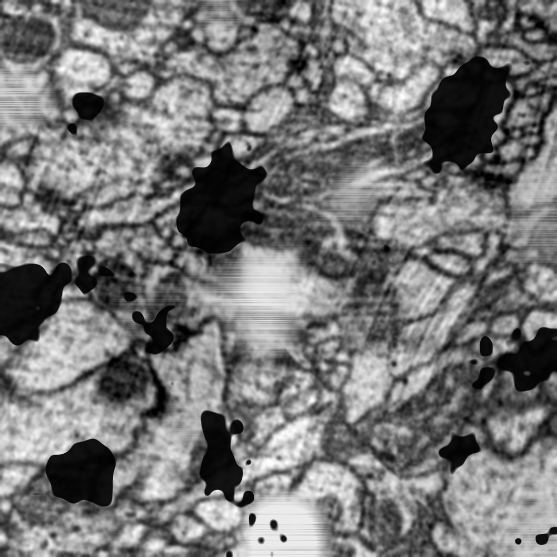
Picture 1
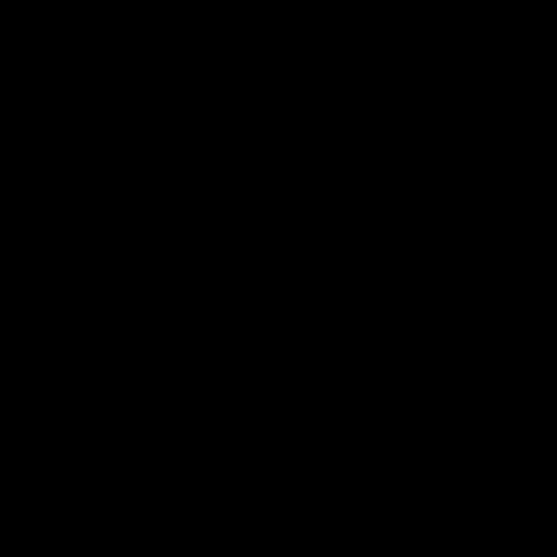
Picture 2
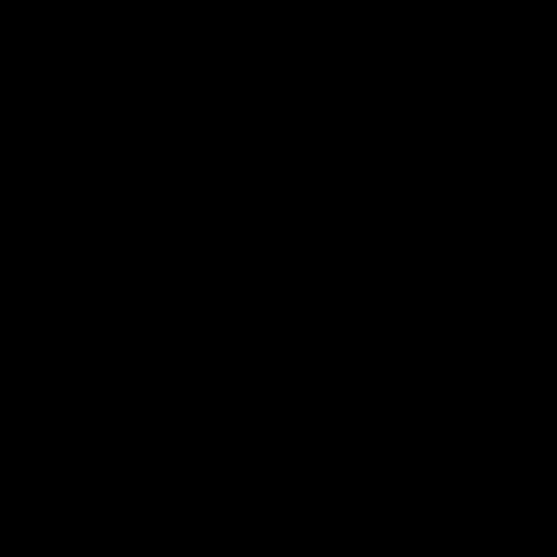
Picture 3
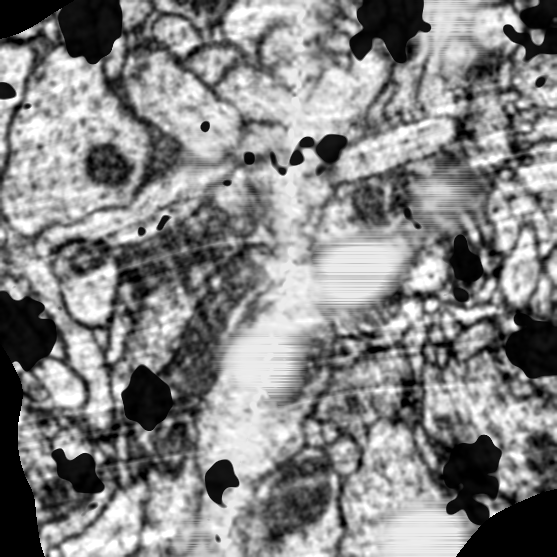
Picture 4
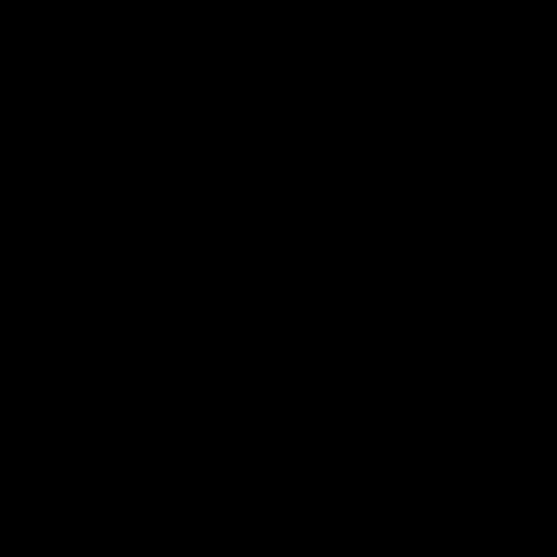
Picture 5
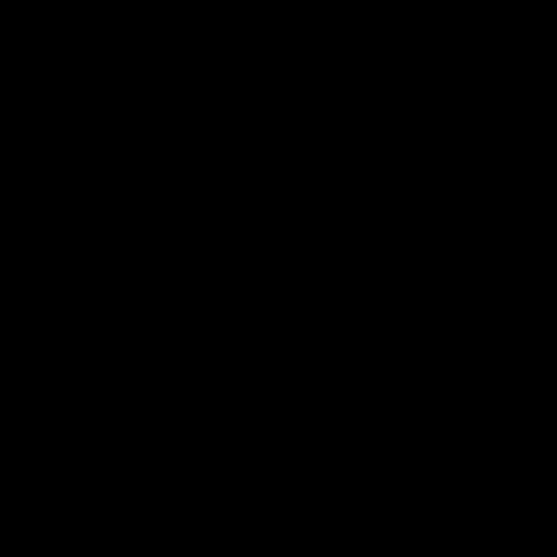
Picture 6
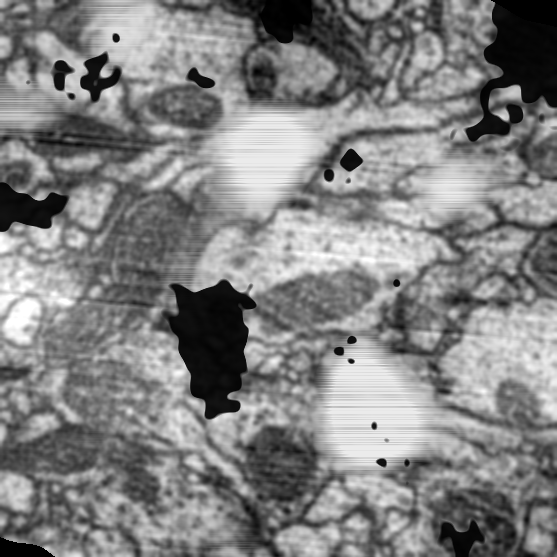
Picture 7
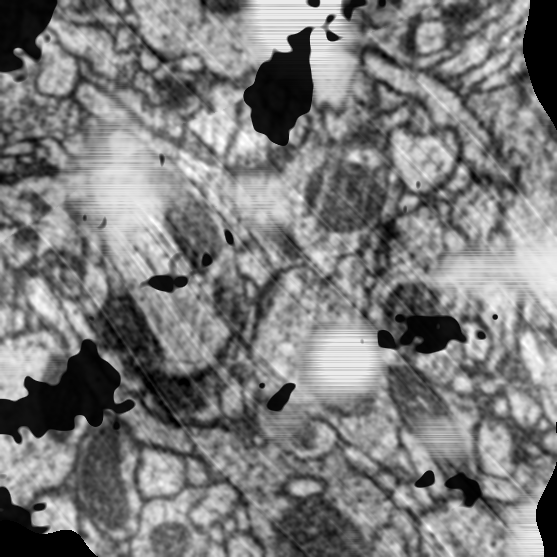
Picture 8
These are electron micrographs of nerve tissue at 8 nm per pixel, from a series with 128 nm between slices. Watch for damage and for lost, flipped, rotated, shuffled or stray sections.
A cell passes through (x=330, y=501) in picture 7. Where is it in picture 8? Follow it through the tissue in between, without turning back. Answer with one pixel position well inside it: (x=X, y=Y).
(x=344, y=128)

